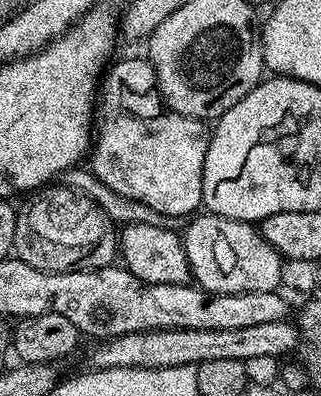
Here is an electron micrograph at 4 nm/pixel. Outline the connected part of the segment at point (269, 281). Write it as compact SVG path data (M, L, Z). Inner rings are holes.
M209 213L195 214L187 223L190 224L186 231L181 232L182 248L188 257L193 282L203 291L239 295L273 291L281 284L284 260L268 241L264 241L255 224Z

